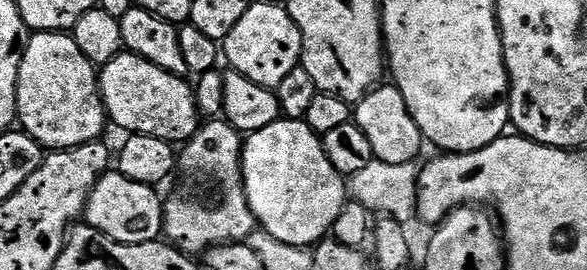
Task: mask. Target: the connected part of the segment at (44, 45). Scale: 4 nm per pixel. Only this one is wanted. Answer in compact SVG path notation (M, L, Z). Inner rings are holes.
M35 32L24 50L18 79L18 119L21 131L46 150L75 148L95 143L108 128L102 105L100 72L76 46L73 35L64 32Z

